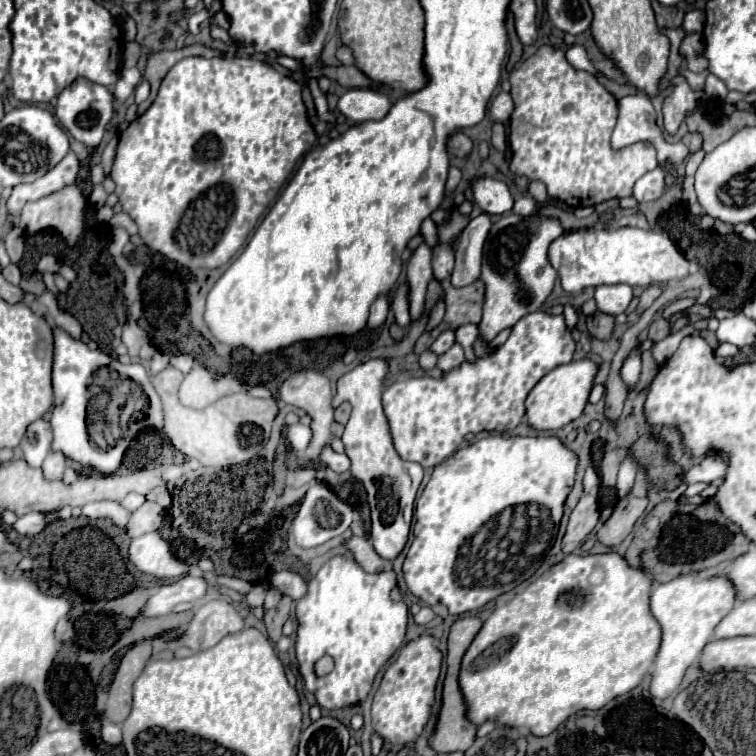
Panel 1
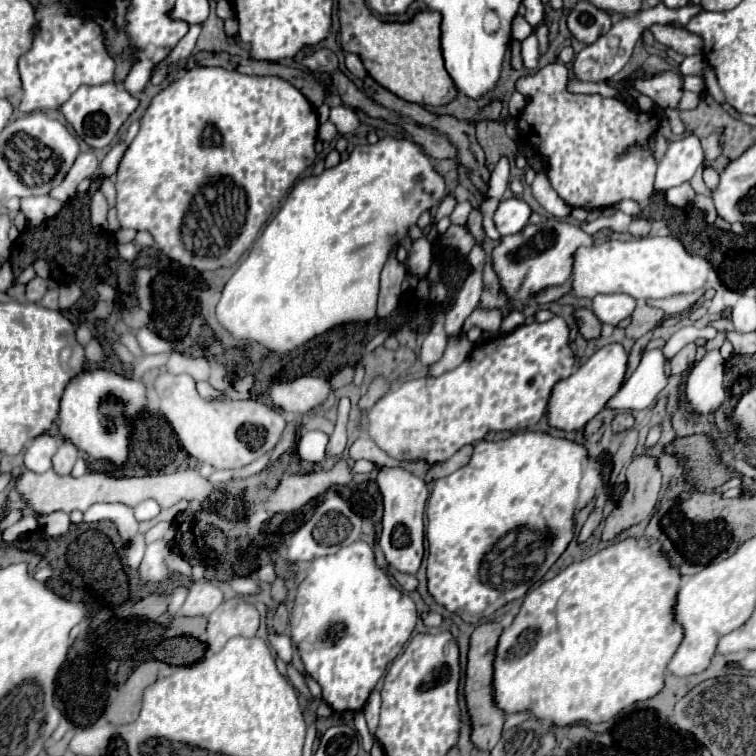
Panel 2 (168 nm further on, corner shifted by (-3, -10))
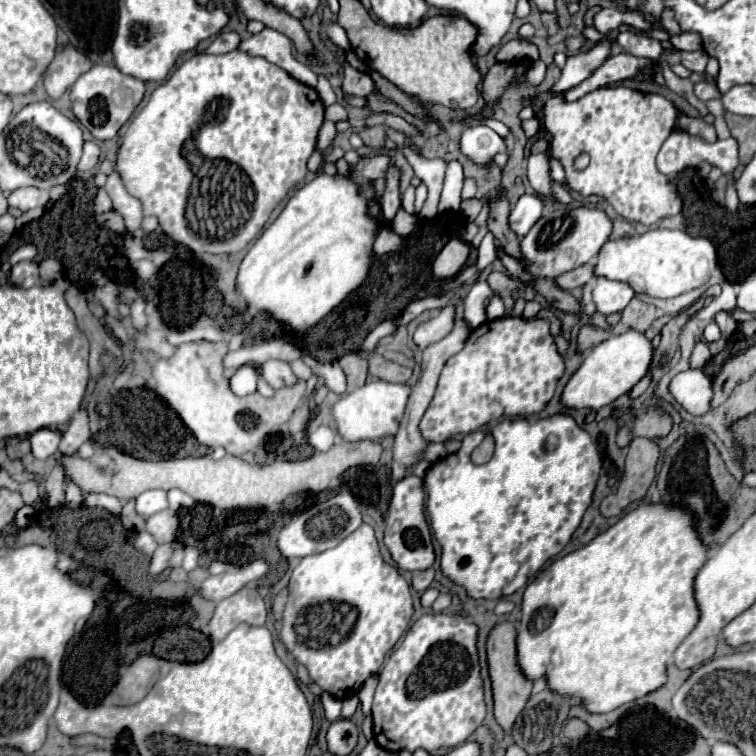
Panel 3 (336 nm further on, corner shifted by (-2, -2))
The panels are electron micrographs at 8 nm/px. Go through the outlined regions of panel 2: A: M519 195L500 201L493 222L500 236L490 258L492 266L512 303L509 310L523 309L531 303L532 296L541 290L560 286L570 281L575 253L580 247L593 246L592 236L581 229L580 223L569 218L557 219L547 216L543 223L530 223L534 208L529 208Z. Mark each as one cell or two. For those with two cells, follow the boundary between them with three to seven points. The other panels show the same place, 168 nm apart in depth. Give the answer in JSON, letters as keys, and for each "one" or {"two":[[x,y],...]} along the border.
{"A":{"two":[[529,222],[520,231],[501,236]]}}

